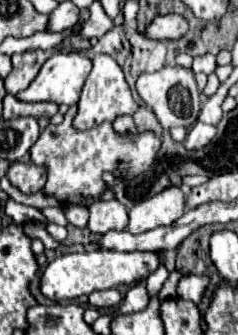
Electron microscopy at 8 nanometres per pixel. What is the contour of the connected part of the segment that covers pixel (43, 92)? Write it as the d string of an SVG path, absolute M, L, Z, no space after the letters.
M56 51L46 59L30 87L20 91L16 97L20 101L52 101L58 105L74 105L90 69L92 61L84 53Z

